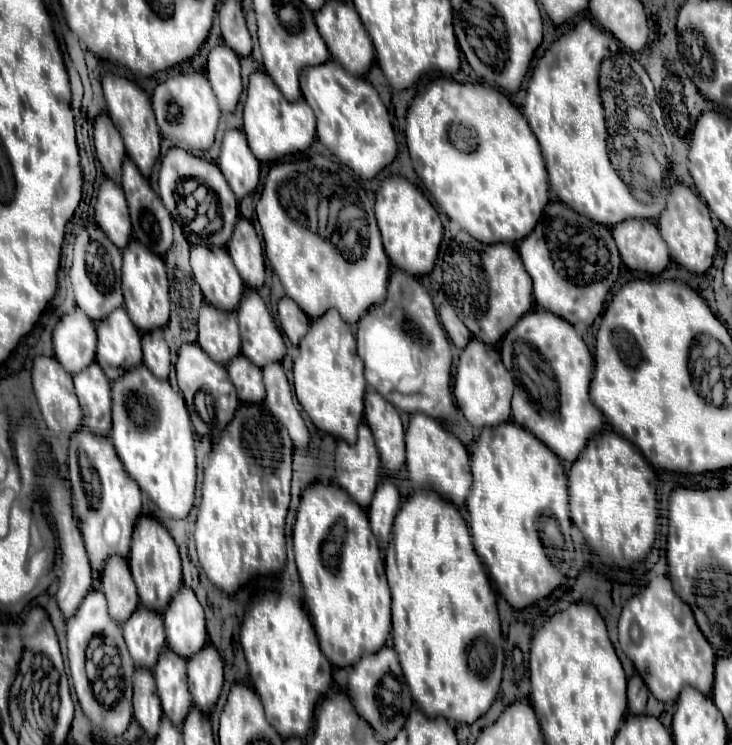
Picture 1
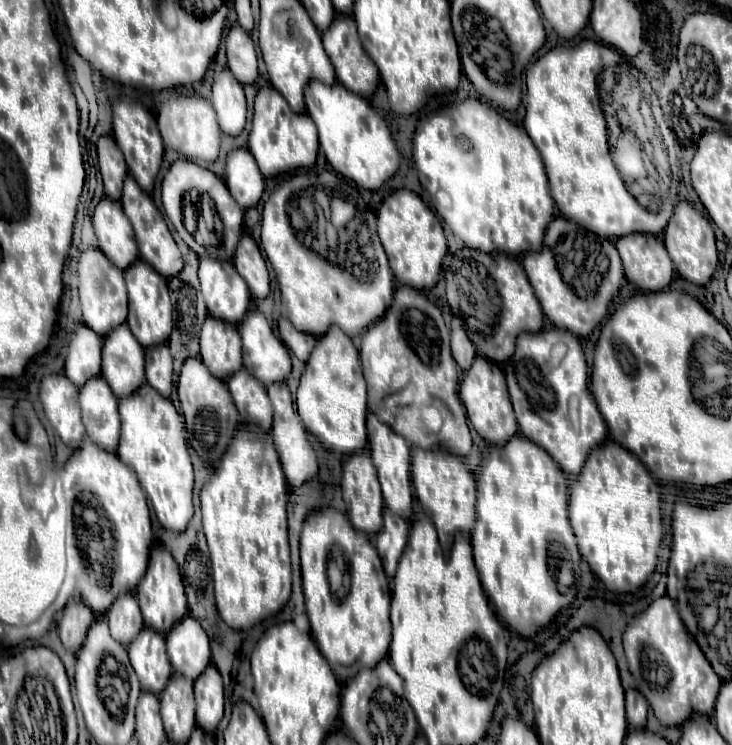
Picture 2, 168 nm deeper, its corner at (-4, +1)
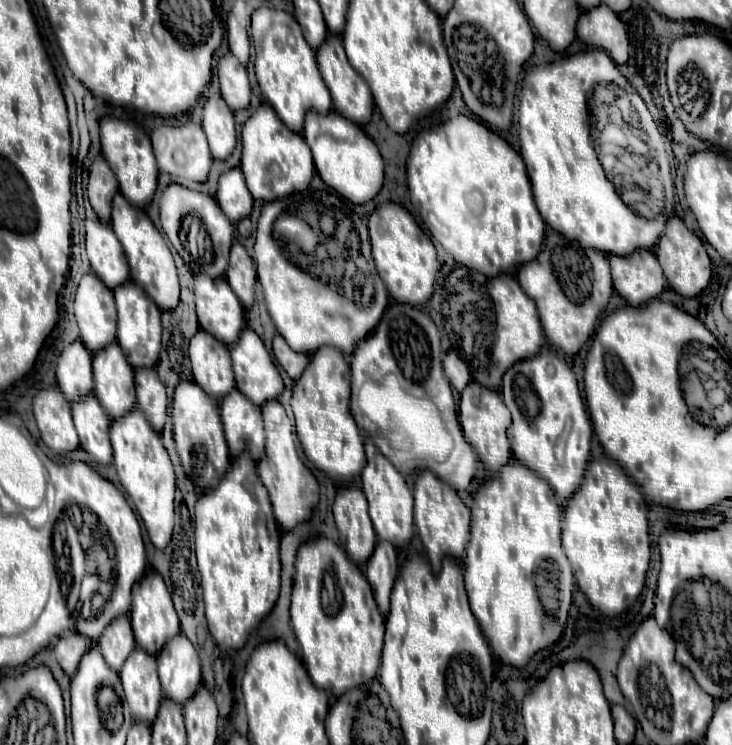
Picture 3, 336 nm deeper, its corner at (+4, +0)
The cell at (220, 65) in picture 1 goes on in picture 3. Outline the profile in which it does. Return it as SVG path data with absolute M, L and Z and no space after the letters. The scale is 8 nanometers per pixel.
M222 96L210 98L206 102L202 130L208 138L212 158L228 160L236 146L236 130L234 130L234 114L226 106Z

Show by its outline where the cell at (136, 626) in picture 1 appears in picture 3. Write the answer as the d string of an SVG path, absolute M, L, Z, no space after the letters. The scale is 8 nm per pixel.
M136 648L122 666L120 680L134 720L150 726L156 720L158 706L164 698L156 674L156 658Z

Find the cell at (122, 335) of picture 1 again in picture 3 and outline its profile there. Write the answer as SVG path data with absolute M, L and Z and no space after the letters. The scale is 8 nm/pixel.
M118 342L94 354L94 396L110 418L122 418L136 404L134 370L126 362Z

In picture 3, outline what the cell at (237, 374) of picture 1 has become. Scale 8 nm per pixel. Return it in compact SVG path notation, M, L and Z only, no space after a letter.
M234 388L222 400L220 416L230 456L248 452L258 464L264 456L264 420L260 410Z

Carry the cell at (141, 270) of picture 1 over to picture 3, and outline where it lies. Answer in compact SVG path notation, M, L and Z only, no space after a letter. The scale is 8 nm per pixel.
M126 282L114 290L116 308L118 308L118 342L134 370L140 366L156 366L160 356L160 338L162 338L162 324L160 324L160 310L158 306L144 294L140 286L134 282Z

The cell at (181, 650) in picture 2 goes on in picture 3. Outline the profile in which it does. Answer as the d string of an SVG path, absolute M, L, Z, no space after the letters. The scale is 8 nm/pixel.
M178 634L164 646L158 656L158 674L164 696L176 704L184 704L200 688L200 660L192 642Z

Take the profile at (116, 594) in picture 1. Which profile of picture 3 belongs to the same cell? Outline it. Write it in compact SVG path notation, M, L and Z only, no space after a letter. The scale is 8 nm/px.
M126 616L116 618L106 632L102 634L102 638L98 640L98 646L104 654L104 660L108 662L108 666L116 672L120 672L122 664L126 662L126 658L130 656L130 652L136 648L134 642L134 634L132 634L132 626L128 622Z

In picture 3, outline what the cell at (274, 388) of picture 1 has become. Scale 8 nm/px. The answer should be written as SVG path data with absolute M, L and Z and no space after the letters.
M278 400L266 402L262 406L262 418L264 418L264 432L266 432L266 456L258 464L258 474L260 474L260 482L268 490L272 512L276 514L276 522L280 530L290 532L296 528L296 524L308 522L312 518L314 508L318 506L318 482L296 452L292 422L286 416L282 404Z

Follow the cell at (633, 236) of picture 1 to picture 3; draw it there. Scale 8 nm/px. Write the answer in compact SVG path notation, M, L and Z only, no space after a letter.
M636 250L632 256L610 256L616 292L630 304L642 306L658 298L666 288L666 278L650 250Z

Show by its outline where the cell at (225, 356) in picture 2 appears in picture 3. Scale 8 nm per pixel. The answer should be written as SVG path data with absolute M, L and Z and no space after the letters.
M198 330L194 334L194 338L190 340L190 362L192 362L192 374L194 374L194 382L212 398L220 400L226 394L230 394L234 390L234 374L232 374L232 362L228 358L228 346L218 342L216 338L212 338L208 332Z

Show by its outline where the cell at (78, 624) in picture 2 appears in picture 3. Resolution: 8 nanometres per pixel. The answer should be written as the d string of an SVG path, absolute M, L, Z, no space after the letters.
M66 632L62 638L56 640L56 646L54 646L56 662L68 676L72 676L78 670L80 658L90 650L90 646L92 646L92 642L88 638L84 638L82 634Z

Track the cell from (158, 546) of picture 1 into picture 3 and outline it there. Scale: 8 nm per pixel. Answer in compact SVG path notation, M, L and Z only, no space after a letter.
M148 572L134 586L134 590L132 590L130 620L132 620L132 632L134 632L138 648L142 648L144 652L148 652L152 656L156 656L170 638L174 638L174 636L180 634L180 622L178 622L178 616L176 616L170 592L168 592L164 580L158 574Z

